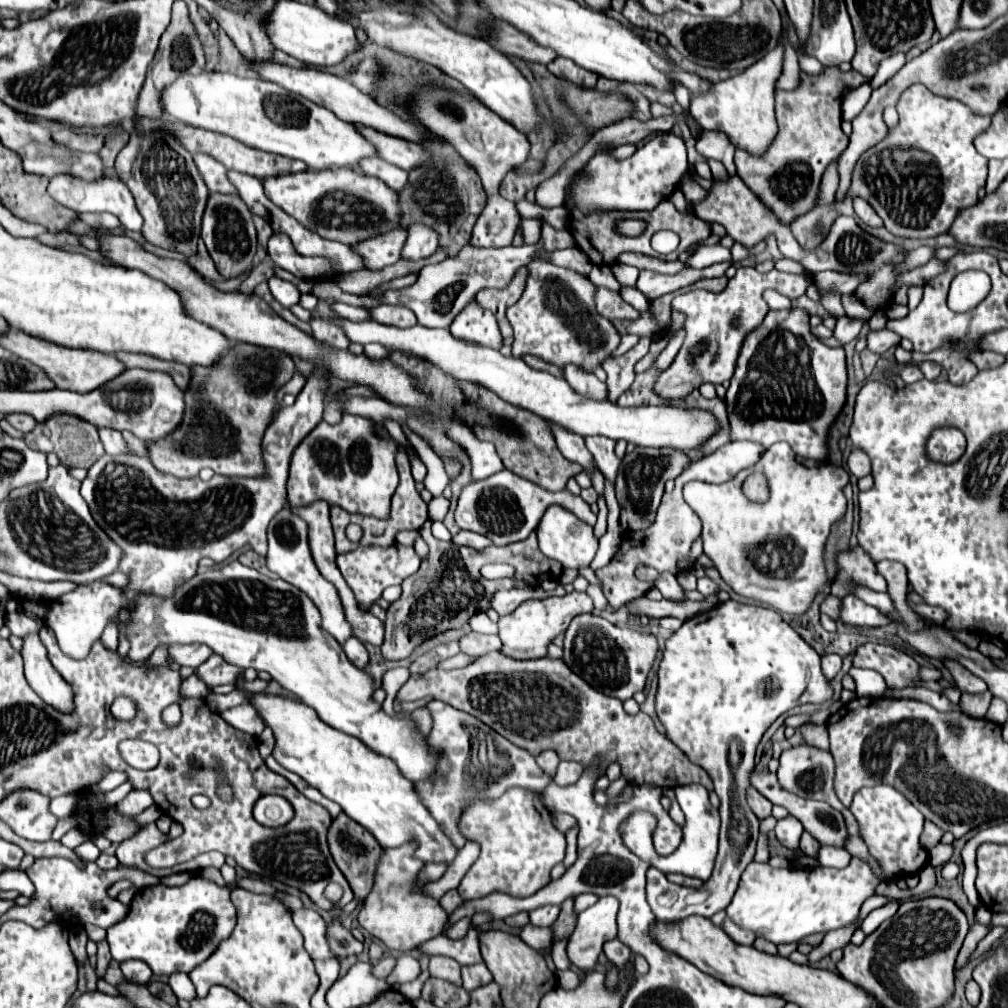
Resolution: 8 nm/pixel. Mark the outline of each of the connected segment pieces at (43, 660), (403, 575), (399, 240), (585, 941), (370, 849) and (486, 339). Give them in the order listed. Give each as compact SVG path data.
M36 632L24 636L22 644L24 658L24 674L34 692L50 706L60 712L70 712L72 704L72 688L58 676L58 670L50 664L48 652Z
M398 542L390 544L390 548L378 548L378 546L358 546L356 550L350 550L346 554L338 554L336 564L348 582L348 586L354 590L358 604L368 610L374 600L380 598L382 590L392 584L402 584L408 576L412 576L420 568L420 556L416 554L414 546L402 546Z
M400 226L374 240L366 240L358 246L352 246L352 250L362 258L366 270L382 270L400 260L404 240L406 240L406 226Z
M602 896L594 906L578 914L578 924L568 942L568 958L574 966L590 970L598 962L602 944L616 938L618 900Z
M340 812L328 828L328 846L330 846L330 852L332 852L336 866L346 876L352 892L356 894L356 898L364 900L372 892L372 886L374 886L376 868L378 868L378 862L382 858L380 844L374 840L374 836L366 828L362 828L358 822L350 820L344 812Z
M472 300L452 322L450 332L454 338L472 342L478 346L502 348L502 334L498 330L498 324L494 320L494 314L490 310L484 310L476 300Z

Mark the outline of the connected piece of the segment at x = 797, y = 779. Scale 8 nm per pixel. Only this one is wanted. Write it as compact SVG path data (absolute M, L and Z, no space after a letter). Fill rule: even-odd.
M806 744L788 748L780 756L780 766L776 770L776 778L778 778L778 784L782 788L786 788L788 792L792 792L792 794L796 794L800 798L822 800L822 802L828 802L830 806L834 806L836 810L844 808L842 802L834 794L834 786L832 786L832 780L834 780L834 760L832 760L830 752L824 752L824 750L806 746Z

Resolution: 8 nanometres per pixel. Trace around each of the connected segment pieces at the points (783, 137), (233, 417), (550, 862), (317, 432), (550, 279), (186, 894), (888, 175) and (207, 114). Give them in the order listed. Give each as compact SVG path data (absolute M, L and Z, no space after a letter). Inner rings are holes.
M826 68L820 76L802 74L802 84L796 90L776 94L778 134L764 156L744 156L740 178L764 204L782 216L786 224L814 206L822 174L848 146L846 134L840 128L842 88L858 88L864 82L868 80L856 70L840 72L838 68Z
M236 344L232 352L228 352L222 360L222 364L212 368L194 366L192 368L192 382L190 390L184 394L186 400L186 416L184 424L170 434L164 440L150 442L150 460L154 468L158 468L164 474L172 474L178 478L192 478L198 476L198 472L204 468L212 468L216 474L224 476L262 476L264 462L260 456L260 440L274 418L274 394L276 390L286 384L294 374L294 362L290 356L250 344Z
M508 788L506 794L502 794L496 800L492 800L492 798L472 800L460 814L458 830L462 832L462 836L466 840L474 840L482 848L478 860L470 866L470 870L466 872L464 880L458 886L458 892L464 900L484 898L492 892L506 892L506 894L518 896L518 898L536 894L542 886L546 886L550 882L552 866L556 866L564 860L564 850L566 850L564 834L554 828L550 812L546 808L542 808L540 794L530 792L526 788Z
M346 414L338 424L330 426L320 422L296 448L290 462L290 478L288 478L288 500L292 506L306 506L316 500L326 500L332 506L340 506L350 514L364 514L386 520L390 516L390 498L398 486L398 468L396 454L398 442L392 438L384 438L376 432L376 422Z
M542 258L534 260L528 266L528 282L522 298L506 310L514 330L512 354L516 358L534 354L560 368L568 362L574 362L584 370L592 370L604 358L608 358L618 346L620 334L596 312L594 288L596 286L586 276L574 270L554 266Z
M192 878L178 888L158 884L138 890L128 916L108 928L108 944L116 962L136 958L146 962L154 974L170 976L174 972L190 972L210 958L220 942L232 934L234 926L236 908L230 902L230 888Z
M922 84L910 86L902 94L896 110L900 114L898 126L890 128L888 136L882 142L860 156L858 164L854 166L848 196L866 198L884 220L886 230L894 236L930 238L946 234L958 214L978 202L978 190L986 182L988 160L976 152L974 138L990 126L992 116L978 116L972 108L966 108L966 104L936 96Z
M204 72L202 76L186 74L162 92L162 102L166 114L174 120L202 130L222 132L264 152L302 160L310 170L328 170L332 166L358 170L360 160L378 156L374 144L356 126L304 96L286 92L286 88L274 82L248 80L222 72Z

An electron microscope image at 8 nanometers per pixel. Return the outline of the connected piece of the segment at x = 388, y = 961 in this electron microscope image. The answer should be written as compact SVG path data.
M384 956L384 958L374 966L374 976L386 978L386 976L394 970L394 964L396 964L396 958L394 958L394 956Z

